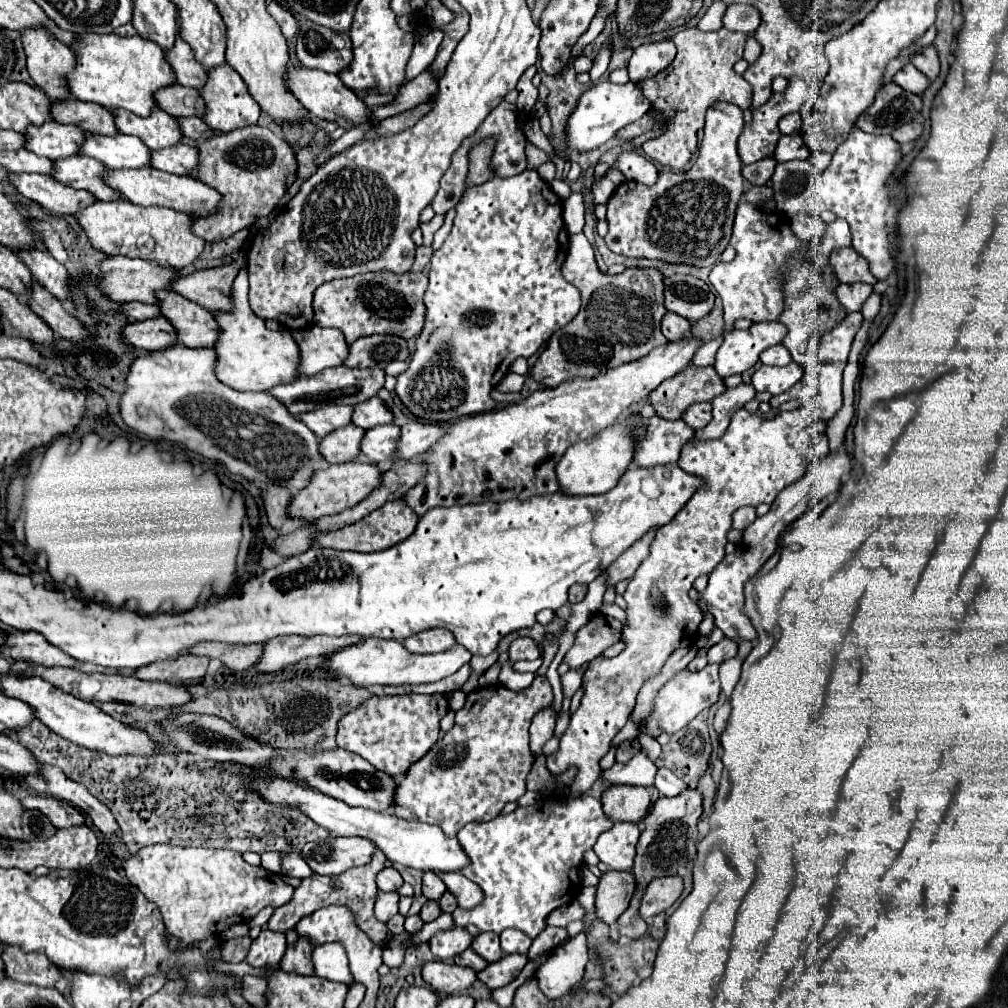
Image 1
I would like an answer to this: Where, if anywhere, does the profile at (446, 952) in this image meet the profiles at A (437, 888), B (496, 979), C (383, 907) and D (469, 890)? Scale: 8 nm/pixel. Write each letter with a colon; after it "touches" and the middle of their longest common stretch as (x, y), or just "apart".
A: apart
B: apart
C: apart
D: apart

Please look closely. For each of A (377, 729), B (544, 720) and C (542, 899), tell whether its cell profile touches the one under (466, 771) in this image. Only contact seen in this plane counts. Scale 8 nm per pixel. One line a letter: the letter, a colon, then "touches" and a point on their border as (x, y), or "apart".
A: touches (421, 756)
B: touches (530, 725)
C: touches (476, 821)

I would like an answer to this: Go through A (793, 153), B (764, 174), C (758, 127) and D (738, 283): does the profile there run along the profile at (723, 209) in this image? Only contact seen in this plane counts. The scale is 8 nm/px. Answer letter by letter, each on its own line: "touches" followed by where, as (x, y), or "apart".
A: apart
B: touches (741, 174)
C: touches (736, 146)
D: touches (733, 222)

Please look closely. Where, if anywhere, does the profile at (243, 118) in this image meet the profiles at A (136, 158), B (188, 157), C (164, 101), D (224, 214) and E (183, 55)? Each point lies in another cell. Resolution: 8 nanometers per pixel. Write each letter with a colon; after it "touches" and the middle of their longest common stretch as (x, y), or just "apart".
A: apart
B: apart
C: touches (204, 104)
D: touches (236, 129)
E: touches (205, 82)

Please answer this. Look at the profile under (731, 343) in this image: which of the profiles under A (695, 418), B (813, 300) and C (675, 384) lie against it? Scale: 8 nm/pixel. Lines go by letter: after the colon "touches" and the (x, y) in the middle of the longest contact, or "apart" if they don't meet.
A: apart
B: touches (786, 328)
C: touches (717, 372)

